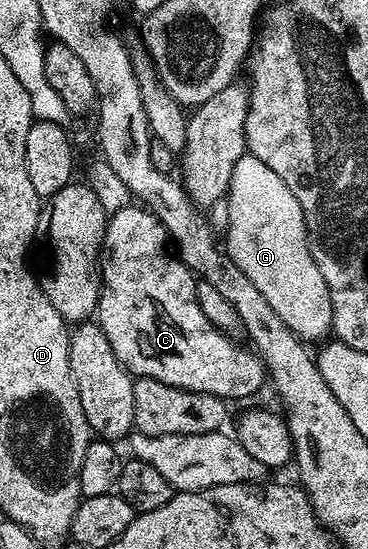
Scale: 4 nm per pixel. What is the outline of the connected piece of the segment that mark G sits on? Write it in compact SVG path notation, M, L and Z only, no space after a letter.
M247 154L238 159L236 170L232 170L227 202L230 225L226 228L224 251L228 259L252 278L268 306L276 310L284 326L296 333L299 340L325 341L334 326L332 298L328 282L324 282L324 274L320 274L320 266L310 252L304 210L300 210L296 194L284 186L276 170L268 170L260 158Z

